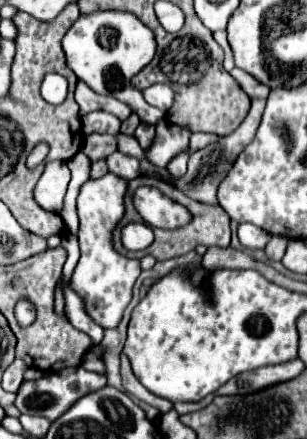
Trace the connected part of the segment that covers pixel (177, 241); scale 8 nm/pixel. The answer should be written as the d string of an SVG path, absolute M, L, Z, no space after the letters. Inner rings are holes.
M140 175L134 180L131 180L128 184L128 188L124 198L125 213L117 224L114 232L112 233L112 239L114 240L114 247L120 254L124 256L130 256L130 258L144 258L148 254L152 254L156 260L168 260L168 258L176 258L176 256L182 256L182 254L188 254L190 250L194 250L198 244L204 244L206 248L208 246L228 246L230 244L230 218L228 214L220 208L220 206L210 206L210 204L200 204L196 200L190 200L188 196L184 196L180 190L176 190L174 186L162 182L161 179L150 178L145 175ZM140 186L152 186L162 190L166 196L170 196L172 200L184 204L190 212L192 212L192 222L184 228L178 228L178 230L160 230L160 228L154 228L154 242L144 248L144 250L129 252L124 251L126 248L122 248L121 245L121 229L130 222L135 222L135 207L133 204L132 194L133 190L136 190Z

